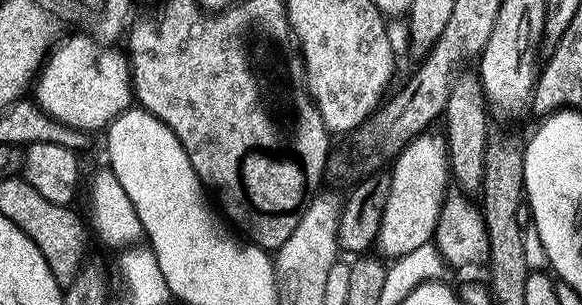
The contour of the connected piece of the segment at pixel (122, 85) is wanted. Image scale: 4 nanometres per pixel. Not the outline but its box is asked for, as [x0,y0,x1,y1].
[34,34,133,134]

